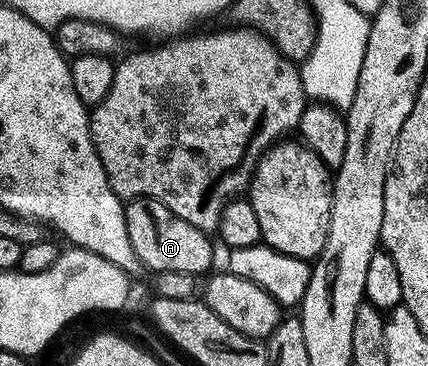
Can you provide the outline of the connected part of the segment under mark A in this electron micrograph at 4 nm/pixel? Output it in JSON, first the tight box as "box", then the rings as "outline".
{"box":[124,197,213,275],"outline":[[[137,197],[125,204],[124,214],[126,231],[130,235],[130,247],[144,264],[145,270],[153,274],[162,271],[186,271],[204,275],[213,268],[209,234],[186,223],[186,219],[178,219],[178,215],[174,215],[174,211],[167,209],[161,201],[156,201],[152,197]]]}

